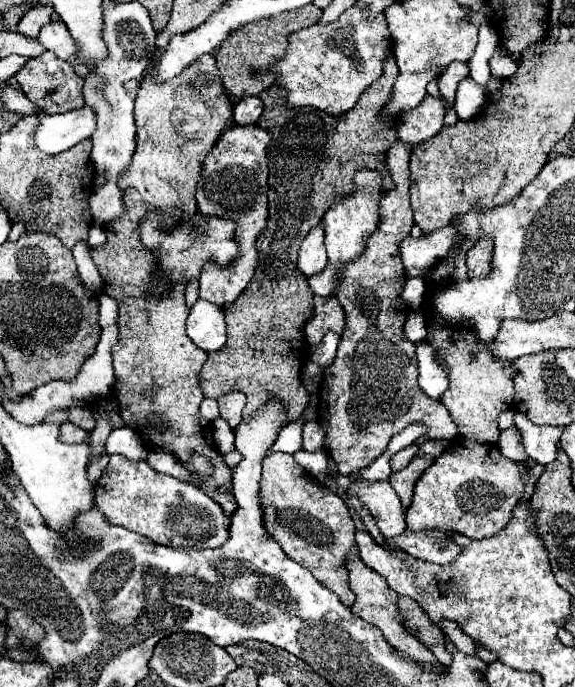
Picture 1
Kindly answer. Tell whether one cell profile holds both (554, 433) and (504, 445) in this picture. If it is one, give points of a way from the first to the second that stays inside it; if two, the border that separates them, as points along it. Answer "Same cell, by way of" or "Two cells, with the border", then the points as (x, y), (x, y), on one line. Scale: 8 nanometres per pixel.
Two cells, with the border (514, 426), (522, 435), (522, 442), (526, 454), (529, 455), (530, 458)

